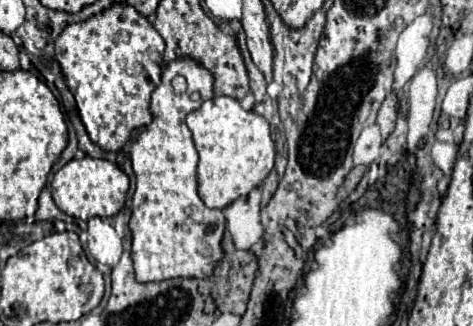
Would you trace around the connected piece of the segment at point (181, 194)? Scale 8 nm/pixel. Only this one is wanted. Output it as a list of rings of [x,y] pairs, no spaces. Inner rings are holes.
[[[184,55],[164,65],[162,69],[162,83],[158,89],[152,91],[150,111],[154,113],[154,121],[142,127],[132,139],[132,169],[136,173],[136,191],[132,197],[132,213],[130,217],[130,231],[132,234],[131,257],[134,259],[136,279],[142,283],[148,281],[164,281],[174,277],[208,277],[212,275],[214,263],[220,261],[224,255],[220,249],[220,239],[224,233],[224,213],[220,209],[208,209],[202,199],[198,197],[198,183],[196,183],[196,163],[198,153],[194,149],[192,133],[186,127],[186,115],[196,111],[206,99],[214,97],[214,75],[202,67],[194,57]],[[184,75],[188,87],[184,93],[176,93],[172,89],[172,77]]]

